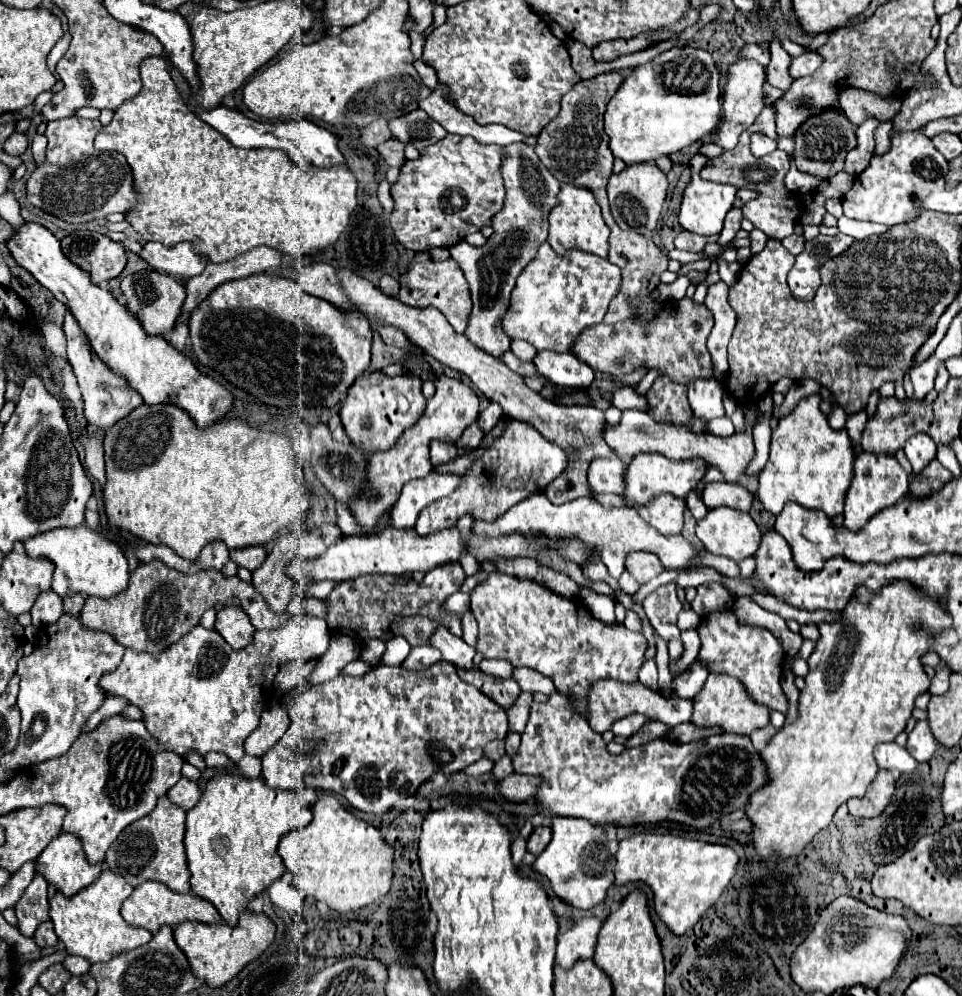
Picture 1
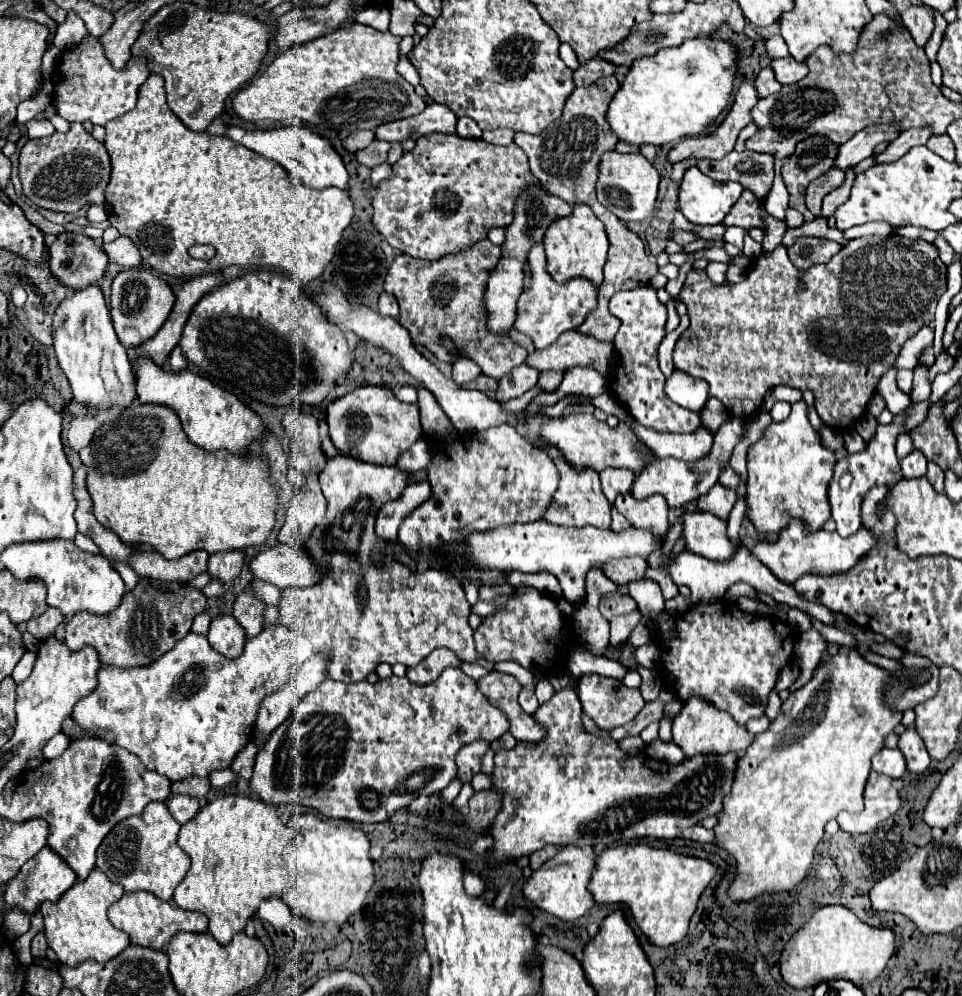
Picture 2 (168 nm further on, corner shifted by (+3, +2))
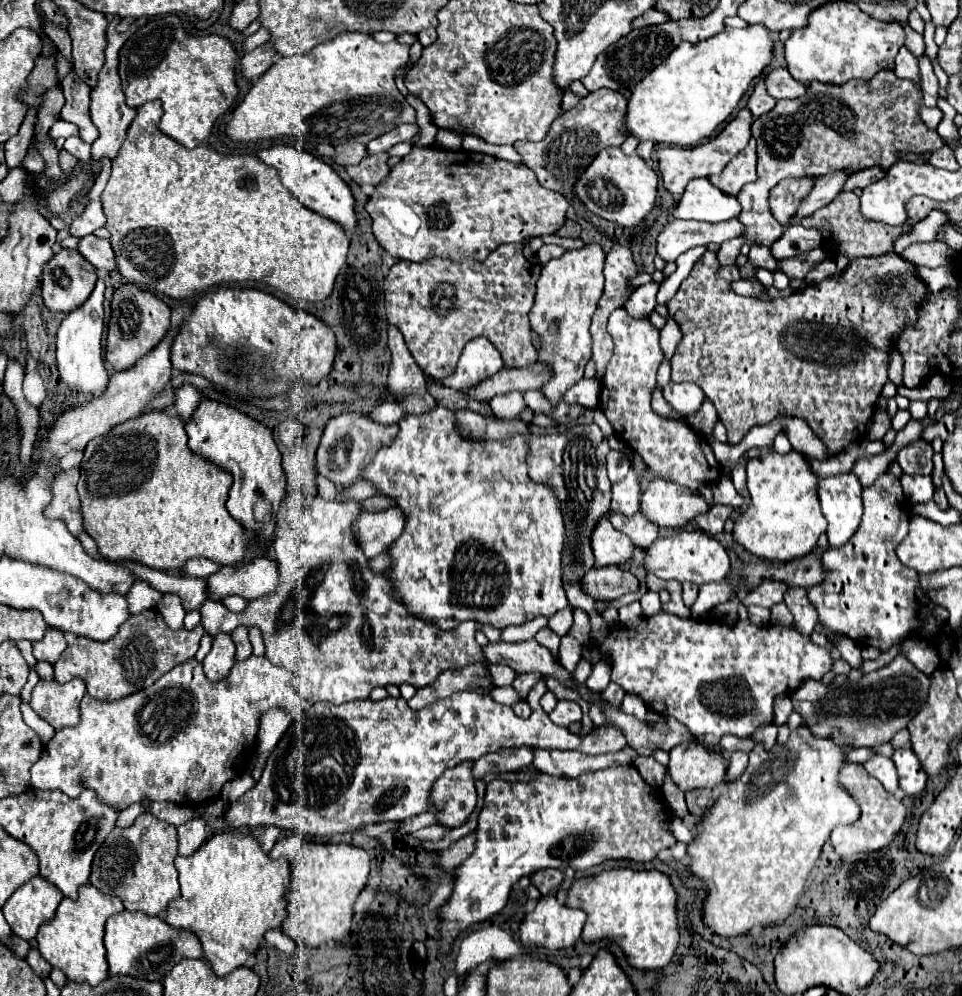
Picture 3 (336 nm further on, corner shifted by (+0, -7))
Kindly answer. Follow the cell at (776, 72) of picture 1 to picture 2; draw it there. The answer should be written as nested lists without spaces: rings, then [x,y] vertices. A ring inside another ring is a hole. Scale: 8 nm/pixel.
[[[765,67],[755,79],[755,89],[757,89],[759,97],[767,97],[767,95],[781,91],[781,85],[773,79],[773,71],[769,67]]]

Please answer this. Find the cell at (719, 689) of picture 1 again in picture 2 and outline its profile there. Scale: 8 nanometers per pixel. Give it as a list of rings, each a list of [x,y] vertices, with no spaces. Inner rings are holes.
[[[689,699],[689,703],[683,705],[681,715],[673,719],[673,743],[679,745],[687,759],[697,755],[725,755],[725,753],[739,753],[749,747],[753,741],[753,735],[745,731],[745,727],[733,723],[725,711],[717,711],[715,707],[709,707],[709,703],[701,703],[703,699]]]

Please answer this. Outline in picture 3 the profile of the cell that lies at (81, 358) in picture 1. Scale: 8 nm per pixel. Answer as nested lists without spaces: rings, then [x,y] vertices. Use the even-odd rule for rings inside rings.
[[[104,280],[96,282],[90,298],[76,310],[68,312],[56,334],[56,366],[62,382],[84,396],[102,396],[108,388],[110,374],[102,358],[102,332],[104,332]]]

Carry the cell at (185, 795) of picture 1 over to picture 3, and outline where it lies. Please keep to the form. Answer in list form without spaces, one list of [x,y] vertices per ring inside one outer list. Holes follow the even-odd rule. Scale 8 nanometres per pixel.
[[[192,818],[182,826],[178,826],[176,830],[178,830],[178,852],[182,856],[192,854],[208,836],[206,822],[202,818]]]

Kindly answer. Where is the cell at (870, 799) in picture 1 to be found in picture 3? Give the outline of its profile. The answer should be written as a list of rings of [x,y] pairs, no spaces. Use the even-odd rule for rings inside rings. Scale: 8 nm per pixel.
[[[848,764],[842,768],[840,772],[840,782],[852,792],[852,796],[858,800],[860,804],[860,820],[850,824],[850,826],[836,826],[830,834],[830,840],[836,848],[836,852],[840,856],[850,856],[856,852],[870,852],[870,850],[880,850],[884,846],[888,846],[896,832],[900,830],[900,826],[904,824],[906,818],[906,806],[890,792],[884,790],[884,786],[874,778],[868,776],[868,772],[864,772],[862,764]]]

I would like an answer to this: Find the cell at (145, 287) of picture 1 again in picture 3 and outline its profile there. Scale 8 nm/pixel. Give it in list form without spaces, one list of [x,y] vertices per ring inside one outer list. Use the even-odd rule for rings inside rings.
[[[128,282],[122,284],[112,298],[112,318],[108,322],[106,338],[106,362],[114,370],[126,370],[136,364],[136,360],[148,354],[170,328],[170,308],[154,292],[142,290],[140,286]]]

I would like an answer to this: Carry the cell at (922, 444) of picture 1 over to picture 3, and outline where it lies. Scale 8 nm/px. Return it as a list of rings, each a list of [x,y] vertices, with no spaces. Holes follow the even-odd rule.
[[[904,474],[900,478],[904,494],[908,496],[908,500],[912,504],[920,504],[920,502],[930,502],[932,494],[934,494],[934,484],[930,476],[908,476]]]

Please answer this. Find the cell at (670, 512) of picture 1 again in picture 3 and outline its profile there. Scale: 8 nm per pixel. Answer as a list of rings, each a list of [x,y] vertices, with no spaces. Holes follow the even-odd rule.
[[[640,512],[634,516],[620,516],[620,514],[610,514],[608,516],[612,526],[620,532],[624,532],[636,546],[646,548],[658,538],[658,528],[650,520],[646,520]]]

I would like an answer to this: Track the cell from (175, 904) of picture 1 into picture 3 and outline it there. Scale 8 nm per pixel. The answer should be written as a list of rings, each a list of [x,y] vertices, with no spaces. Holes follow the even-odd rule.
[[[122,910],[108,918],[104,946],[108,952],[110,976],[130,974],[146,980],[162,980],[182,958],[202,958],[202,944],[194,932],[176,930],[158,916]]]

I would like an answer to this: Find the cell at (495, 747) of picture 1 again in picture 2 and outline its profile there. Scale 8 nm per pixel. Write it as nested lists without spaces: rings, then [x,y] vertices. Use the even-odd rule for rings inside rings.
[[[477,740],[461,747],[457,753],[457,779],[461,783],[469,783],[473,775],[481,771],[481,760],[490,749],[490,743],[484,740]]]

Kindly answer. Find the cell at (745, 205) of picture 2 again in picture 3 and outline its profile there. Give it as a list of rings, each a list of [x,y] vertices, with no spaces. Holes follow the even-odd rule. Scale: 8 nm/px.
[[[894,70],[878,72],[872,80],[850,80],[848,84],[836,86],[836,84],[820,84],[812,82],[806,90],[806,96],[796,100],[780,100],[774,110],[766,112],[764,116],[758,116],[752,124],[752,136],[758,142],[758,180],[752,184],[746,184],[740,194],[736,196],[742,212],[738,220],[744,224],[744,236],[748,242],[772,246],[784,232],[784,228],[778,224],[778,220],[772,216],[768,208],[768,192],[770,188],[780,182],[782,178],[800,178],[800,176],[824,176],[828,172],[846,168],[850,172],[870,168],[870,166],[882,166],[890,168],[900,152],[934,152],[936,148],[942,148],[946,142],[936,132],[930,130],[924,120],[920,118],[920,106],[924,106],[924,96],[920,92],[918,82],[898,78]]]

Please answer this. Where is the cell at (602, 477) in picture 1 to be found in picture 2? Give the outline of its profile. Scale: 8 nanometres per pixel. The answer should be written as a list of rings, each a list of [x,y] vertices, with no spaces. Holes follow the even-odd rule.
[[[609,467],[601,471],[601,485],[603,485],[603,493],[609,503],[613,503],[617,495],[631,493],[633,481],[635,481],[635,473],[631,469],[611,469]]]

